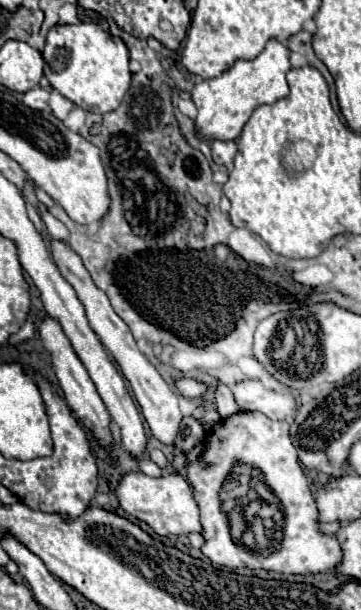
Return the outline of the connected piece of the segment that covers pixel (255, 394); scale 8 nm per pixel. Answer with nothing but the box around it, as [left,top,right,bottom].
[233,380,297,420]

